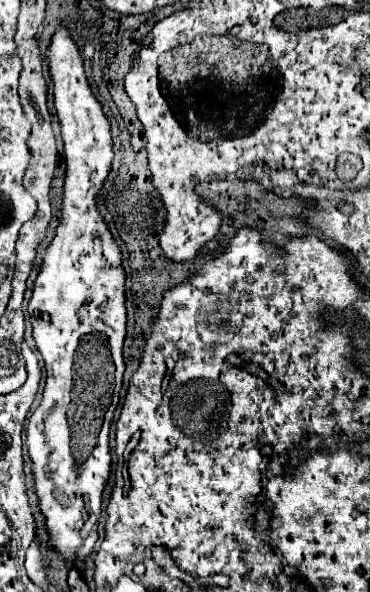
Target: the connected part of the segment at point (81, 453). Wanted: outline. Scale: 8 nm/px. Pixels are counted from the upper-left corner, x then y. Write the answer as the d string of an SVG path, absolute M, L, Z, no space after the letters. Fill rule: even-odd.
M60 23L56 27L56 33L52 35L52 41L46 51L46 61L54 83L54 107L60 121L62 141L64 141L66 179L64 179L64 195L62 195L62 219L56 227L54 239L50 241L42 257L40 273L34 281L34 289L28 305L32 317L30 321L34 327L32 335L40 355L44 357L46 383L42 391L42 401L28 421L26 441L28 441L30 459L34 463L32 471L36 481L36 493L40 497L40 509L46 517L50 543L64 555L68 563L74 563L80 571L84 571L84 559L92 551L98 537L96 531L98 531L98 517L102 507L102 491L108 481L110 463L112 463L108 429L116 405L120 401L122 375L124 375L122 347L126 339L126 295L124 295L126 271L122 267L122 251L96 207L96 195L102 189L114 159L110 119L102 111L100 101L90 89L90 83L84 73L84 61L80 57L80 49L70 37L70 29L66 23ZM78 347L84 347L80 349L80 371L76 371L74 365L74 353ZM74 389L80 389L80 395L76 395Z

